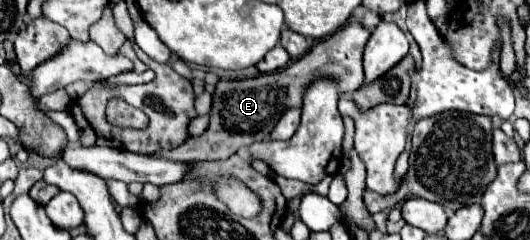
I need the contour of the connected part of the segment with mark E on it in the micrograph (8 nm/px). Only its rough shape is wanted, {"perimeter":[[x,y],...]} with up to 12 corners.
{"perimeter":[[352,20],[282,70],[218,80],[206,132],[154,156],[226,160],[270,138],[306,88],[364,82]]}

